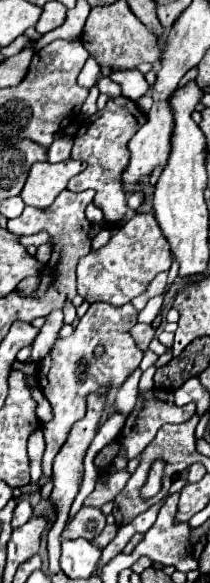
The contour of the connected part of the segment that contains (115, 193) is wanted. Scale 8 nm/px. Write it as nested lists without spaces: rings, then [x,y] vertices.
[[[115,97],[109,99],[105,109],[97,113],[97,119],[91,121],[86,127],[82,126],[73,139],[73,149],[71,149],[71,159],[81,159],[87,163],[87,169],[79,175],[75,175],[67,189],[71,191],[83,191],[83,189],[95,189],[95,205],[105,213],[105,219],[109,223],[119,223],[125,213],[127,213],[127,197],[123,195],[121,189],[121,175],[127,167],[129,161],[129,151],[127,151],[127,141],[143,127],[145,123],[145,113],[135,105],[135,101],[127,97]]]

